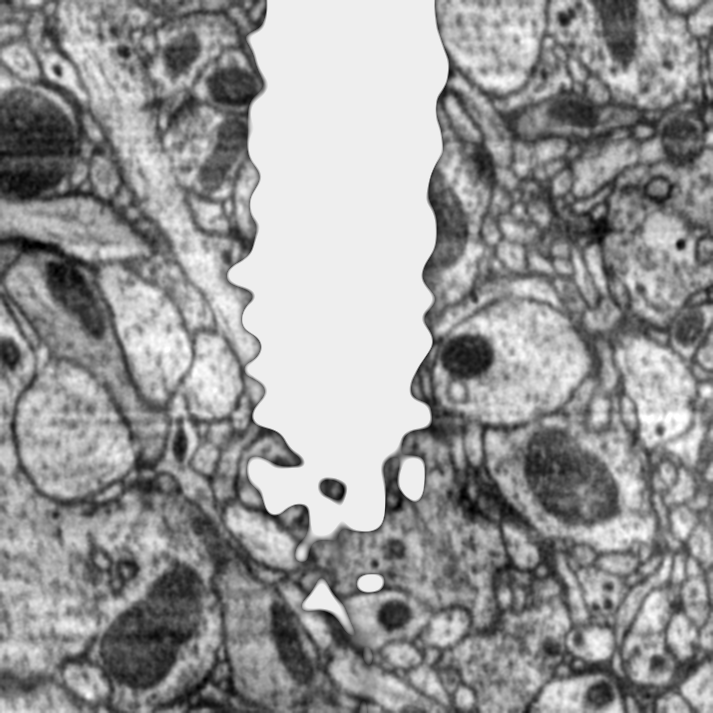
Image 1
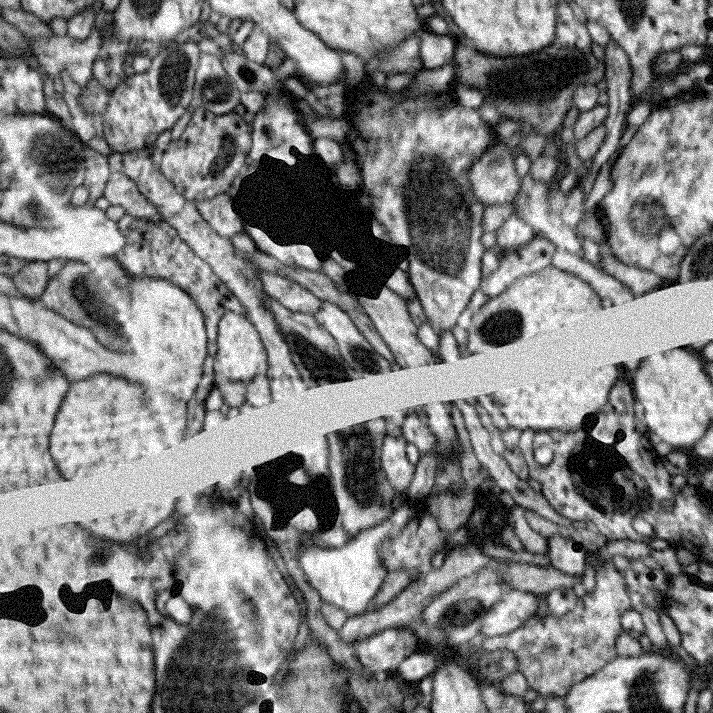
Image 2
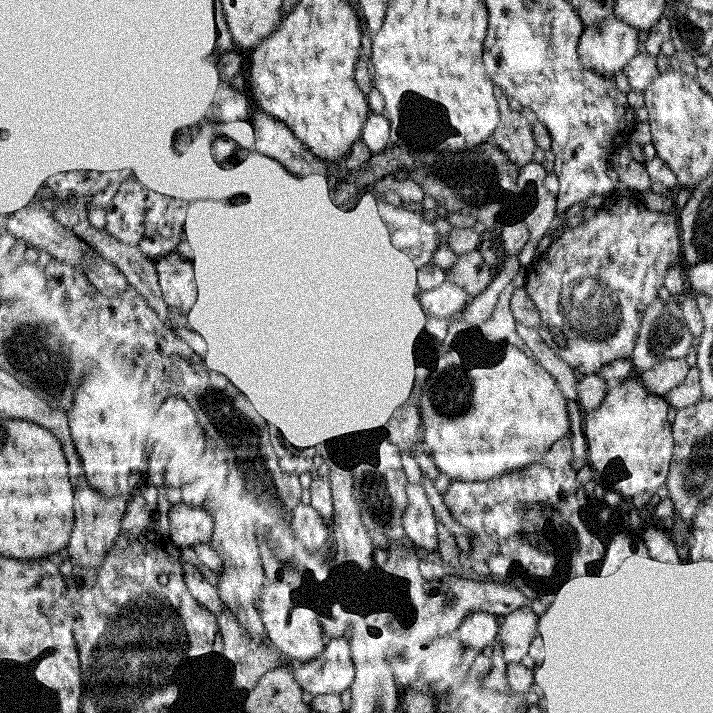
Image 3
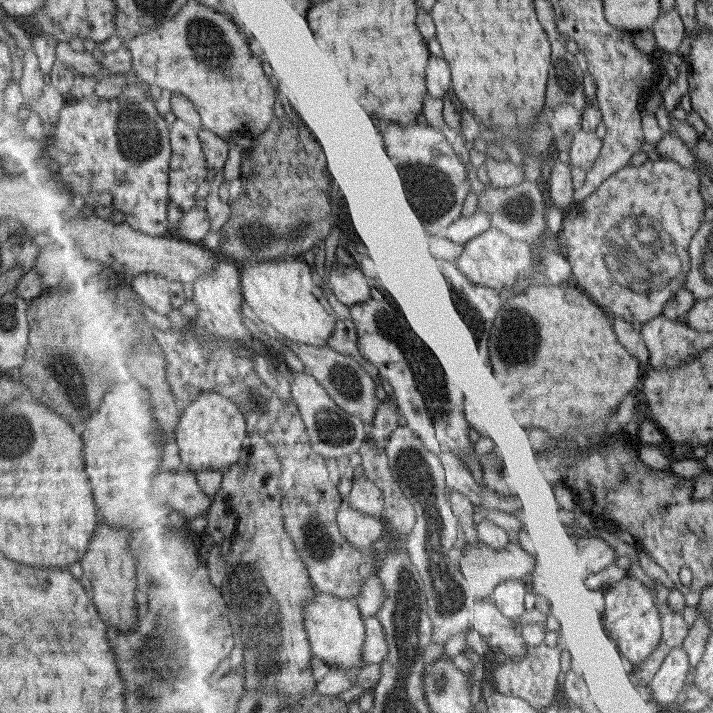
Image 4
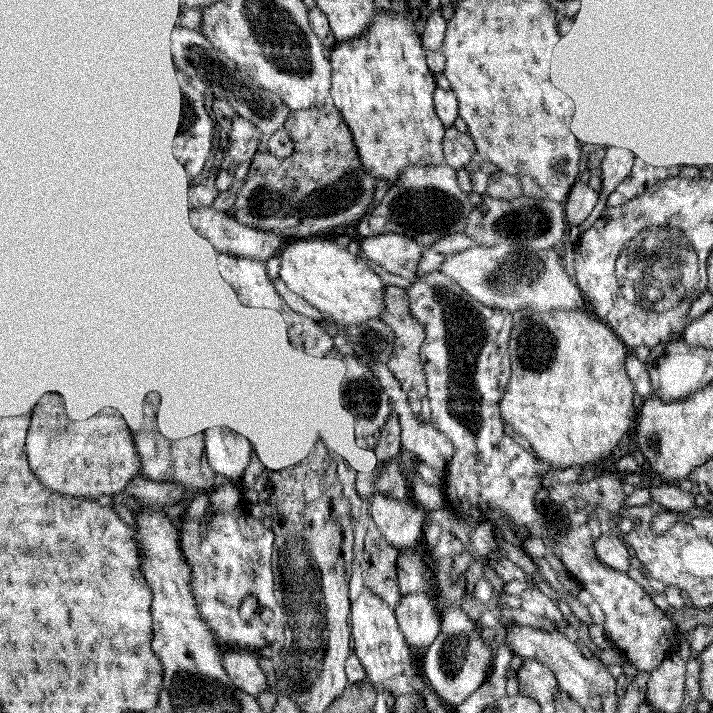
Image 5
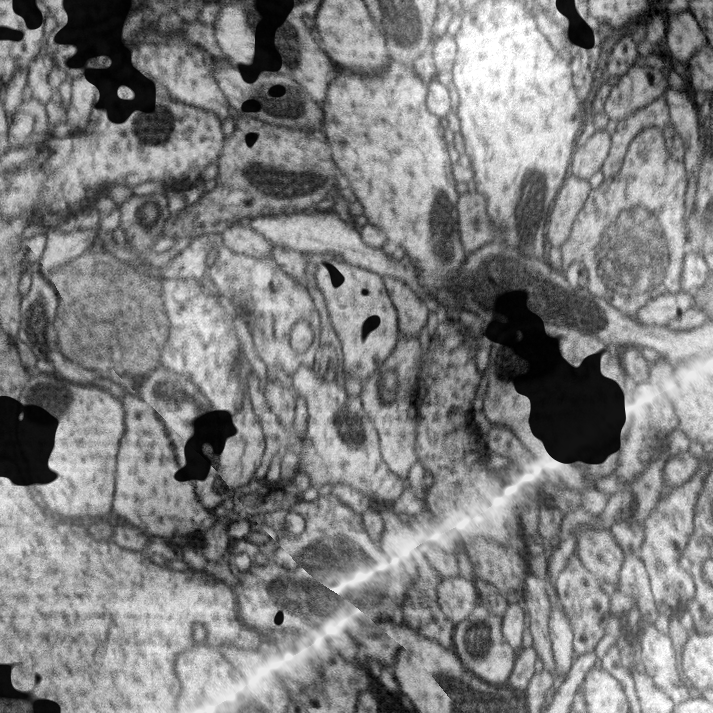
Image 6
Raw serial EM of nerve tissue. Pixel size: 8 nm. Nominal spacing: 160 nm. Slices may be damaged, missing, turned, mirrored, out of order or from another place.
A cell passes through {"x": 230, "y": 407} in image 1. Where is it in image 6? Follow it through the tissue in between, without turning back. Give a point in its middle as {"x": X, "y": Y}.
{"x": 243, "y": 443}

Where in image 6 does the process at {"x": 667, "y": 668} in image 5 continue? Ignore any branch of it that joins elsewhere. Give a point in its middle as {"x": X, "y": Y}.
{"x": 655, "y": 705}

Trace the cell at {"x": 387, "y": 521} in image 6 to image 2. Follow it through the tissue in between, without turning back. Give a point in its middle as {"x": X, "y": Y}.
{"x": 402, "y": 473}

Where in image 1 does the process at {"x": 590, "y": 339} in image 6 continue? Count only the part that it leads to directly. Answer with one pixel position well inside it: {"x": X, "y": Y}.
{"x": 518, "y": 360}

